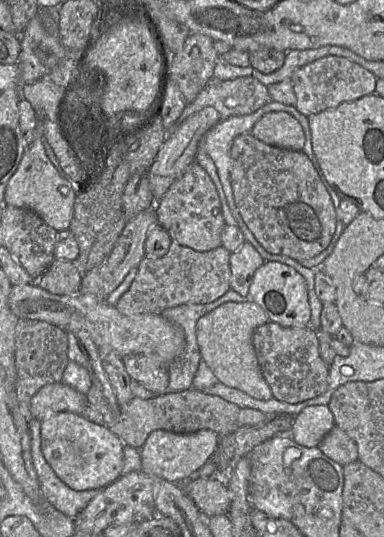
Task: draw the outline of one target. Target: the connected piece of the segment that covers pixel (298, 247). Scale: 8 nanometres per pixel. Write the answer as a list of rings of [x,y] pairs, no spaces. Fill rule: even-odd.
[[[243,133],[238,135],[231,147],[231,185],[233,189],[234,201],[238,208],[242,219],[253,233],[257,241],[271,254],[284,255],[296,261],[312,258],[324,251],[331,242],[335,232],[335,209],[332,201],[310,159],[303,153],[302,150],[294,151],[283,149],[265,144],[251,133]]]

